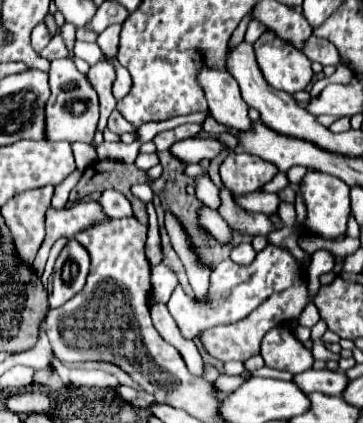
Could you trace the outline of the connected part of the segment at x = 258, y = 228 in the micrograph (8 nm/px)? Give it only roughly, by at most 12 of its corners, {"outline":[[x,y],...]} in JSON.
{"outline":[[229,190],[219,194],[219,214],[233,230],[265,236],[273,230],[267,214],[239,208]]}

